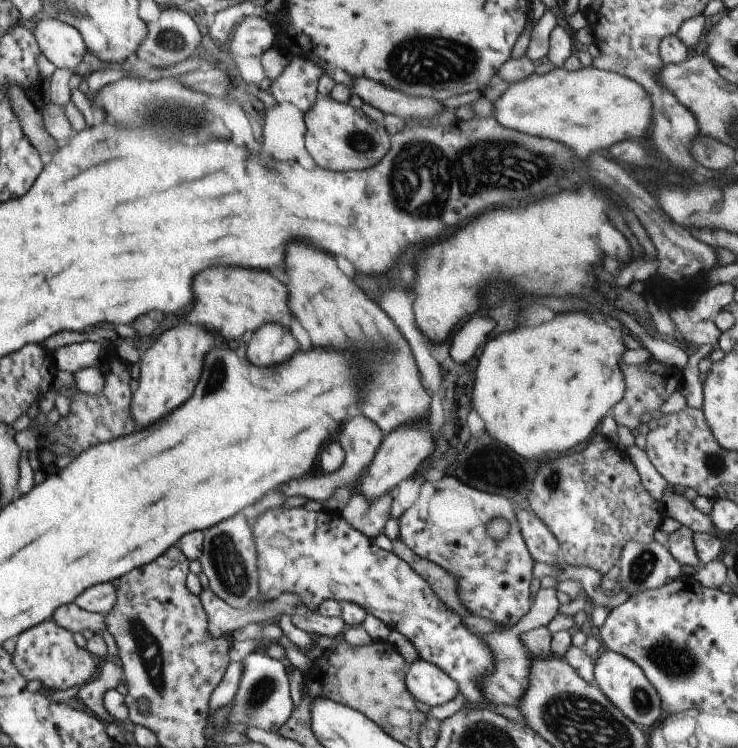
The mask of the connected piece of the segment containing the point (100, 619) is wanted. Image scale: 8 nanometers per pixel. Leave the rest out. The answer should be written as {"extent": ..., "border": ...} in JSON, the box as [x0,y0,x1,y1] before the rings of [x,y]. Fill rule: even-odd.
{"extent":[51,603,106,635],"border":[[[75,603],[60,606],[58,610],[54,610],[51,618],[58,623],[58,626],[73,633],[90,630],[90,632],[101,635],[102,630],[106,629],[103,614],[88,612]]]}

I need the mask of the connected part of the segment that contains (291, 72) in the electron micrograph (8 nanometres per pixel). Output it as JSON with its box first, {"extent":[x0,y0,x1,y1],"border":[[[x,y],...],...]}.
{"extent":[270,56,325,114],"border":[[[297,56],[271,84],[270,92],[278,104],[288,102],[306,114],[316,104],[318,80],[325,74],[322,63]]]}

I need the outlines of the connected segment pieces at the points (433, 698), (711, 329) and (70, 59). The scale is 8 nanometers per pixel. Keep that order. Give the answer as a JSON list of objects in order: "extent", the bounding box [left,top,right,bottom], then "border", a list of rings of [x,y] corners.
[{"extent":[405,658,459,707],"border":[[[420,658],[408,665],[405,685],[413,698],[431,707],[454,700],[459,691],[457,682],[449,674]]]},{"extent":[675,313,721,346],"border":[[[682,313],[675,316],[675,326],[678,328],[677,332],[680,340],[696,346],[706,346],[706,344],[716,346],[721,335],[721,330],[714,321],[703,320],[692,323],[688,322]]]},{"extent":[32,18,91,68],"border":[[[42,18],[37,22],[32,34],[36,38],[41,53],[57,68],[76,68],[82,62],[86,51],[91,49],[82,38],[81,31],[60,19]]]}]

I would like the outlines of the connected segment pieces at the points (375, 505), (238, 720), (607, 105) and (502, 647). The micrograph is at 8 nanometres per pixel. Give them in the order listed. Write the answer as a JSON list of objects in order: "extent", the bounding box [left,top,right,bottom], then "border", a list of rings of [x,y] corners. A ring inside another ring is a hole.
[{"extent":[340,491,392,542],"border":[[[355,491],[351,494],[350,502],[340,511],[342,518],[350,522],[350,526],[354,526],[361,534],[366,534],[366,538],[375,542],[376,537],[384,532],[384,526],[390,518],[392,508],[390,492],[376,498],[366,498],[364,494]]]},{"extent":[229,653,294,732],"border":[[[250,653],[243,661],[244,670],[240,676],[238,690],[234,694],[229,720],[234,728],[259,728],[279,732],[293,715],[294,705],[290,697],[289,666],[264,653]]]},{"extent":[492,66,652,156],"border":[[[583,66],[576,72],[557,67],[546,74],[531,74],[522,82],[511,83],[492,106],[492,117],[502,126],[564,142],[578,156],[588,156],[594,150],[642,136],[652,118],[648,92],[638,82],[594,66]]]},{"extent":[480,628,530,708],"border":[[[514,628],[505,631],[492,631],[488,634],[480,634],[482,640],[490,646],[494,654],[494,672],[490,676],[480,678],[484,698],[492,704],[500,706],[514,706],[518,708],[518,702],[522,694],[526,692],[528,676],[530,676],[530,658],[528,658],[527,646],[522,646]]]}]

